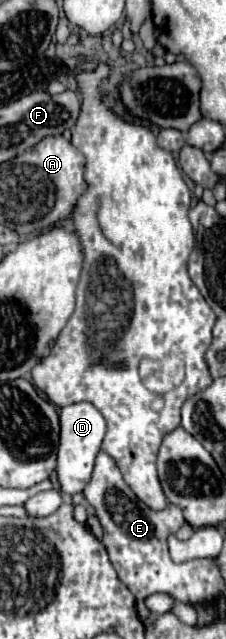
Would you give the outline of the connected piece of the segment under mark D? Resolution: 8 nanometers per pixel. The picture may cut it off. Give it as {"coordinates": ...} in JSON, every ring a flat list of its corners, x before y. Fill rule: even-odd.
{"coordinates":[[72,404,60,410,60,448,58,448,58,482,64,494,78,494,90,482,96,454,100,452,102,438,106,434,104,416,92,404]]}

